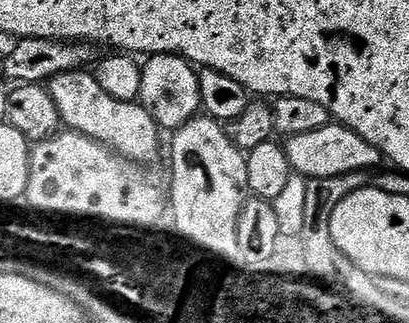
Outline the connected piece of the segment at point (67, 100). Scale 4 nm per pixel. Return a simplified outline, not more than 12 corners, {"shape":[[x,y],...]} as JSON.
{"shape":[[94,72],[47,83],[60,122],[134,163],[159,153],[142,105],[105,95]]}

